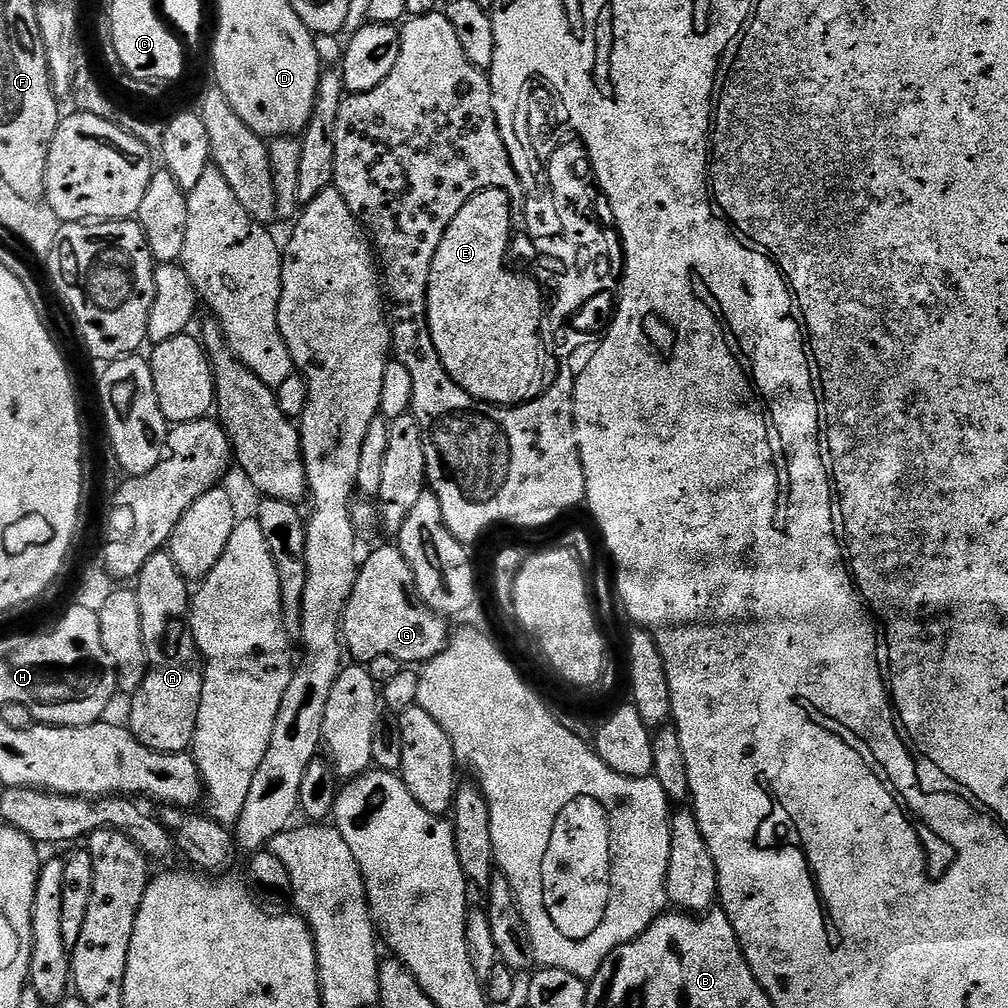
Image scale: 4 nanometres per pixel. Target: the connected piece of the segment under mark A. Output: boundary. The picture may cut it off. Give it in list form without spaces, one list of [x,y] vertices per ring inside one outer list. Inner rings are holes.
[[[171,551],[154,552],[142,566],[134,580],[134,591],[138,598],[138,610],[142,614],[144,645],[148,647],[148,673],[140,689],[131,697],[132,709],[128,712],[127,727],[137,740],[155,752],[187,753],[192,747],[198,722],[198,706],[202,698],[204,670],[202,657],[196,648],[190,624],[190,584],[178,570]]]

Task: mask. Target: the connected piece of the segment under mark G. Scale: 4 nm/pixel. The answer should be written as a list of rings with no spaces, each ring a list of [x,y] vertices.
[[[399,547],[376,548],[368,556],[368,561],[359,565],[354,582],[354,590],[350,594],[348,603],[344,606],[342,617],[342,640],[346,645],[346,652],[353,656],[353,661],[361,665],[368,665],[370,661],[379,656],[389,656],[399,660],[404,666],[423,666],[435,658],[444,647],[448,645],[450,631],[449,621],[445,617],[436,615],[423,603],[414,601],[412,584],[412,571],[404,560]]]

